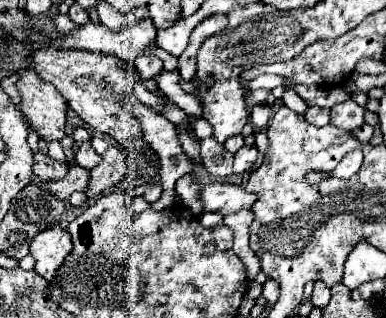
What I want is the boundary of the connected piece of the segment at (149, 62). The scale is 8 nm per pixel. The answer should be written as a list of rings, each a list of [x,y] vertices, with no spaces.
[[[139,57],[137,59],[137,67],[139,67],[139,73],[141,73],[143,81],[147,81],[149,77],[157,75],[159,71],[163,71],[159,57]]]

